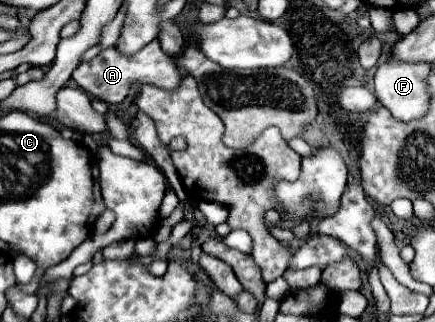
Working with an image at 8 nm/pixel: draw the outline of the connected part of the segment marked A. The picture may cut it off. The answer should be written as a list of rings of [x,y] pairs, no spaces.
[[[151,41],[141,51],[131,53],[131,55],[123,55],[115,47],[103,49],[91,61],[81,63],[73,71],[73,79],[83,91],[97,97],[99,101],[105,101],[107,105],[117,105],[129,95],[129,89],[135,83],[149,83],[149,85],[157,85],[161,89],[175,89],[179,85],[179,81],[181,81],[181,75],[177,71],[175,59],[169,57],[167,53],[163,53],[159,41]]]

